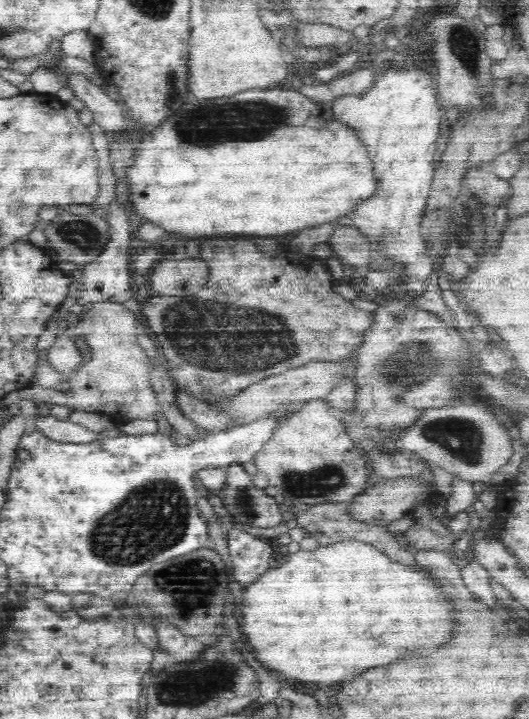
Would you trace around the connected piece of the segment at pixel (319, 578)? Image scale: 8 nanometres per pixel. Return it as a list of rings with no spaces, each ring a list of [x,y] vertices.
[[[340,542],[330,546],[321,546],[321,548],[314,551],[300,550],[291,554],[282,566],[278,566],[278,568],[270,566],[268,572],[264,572],[256,582],[242,588],[238,598],[240,598],[240,618],[242,618],[240,620],[240,630],[242,630],[244,640],[248,642],[248,646],[254,652],[252,657],[256,656],[258,663],[269,672],[280,674],[284,683],[315,682],[329,690],[338,687],[342,682],[351,680],[355,677],[354,674],[358,676],[358,672],[362,672],[364,668],[392,663],[392,660],[410,654],[414,648],[434,650],[440,642],[446,640],[446,636],[450,634],[450,628],[452,628],[452,613],[445,604],[445,600],[439,596],[439,590],[434,587],[434,583],[422,571],[419,571],[418,567],[407,568],[402,564],[396,564],[390,558],[382,556],[379,550],[374,550],[372,546],[362,542]]]

